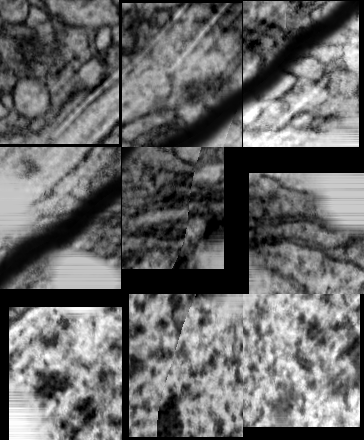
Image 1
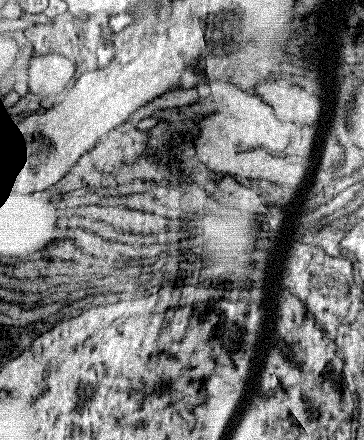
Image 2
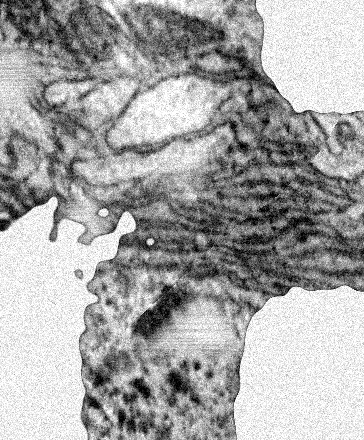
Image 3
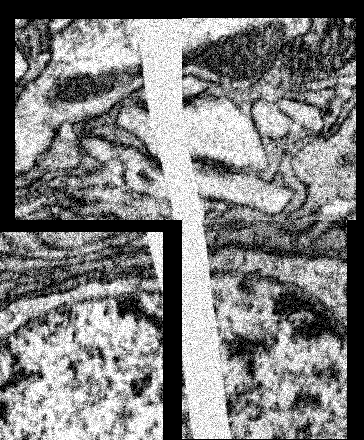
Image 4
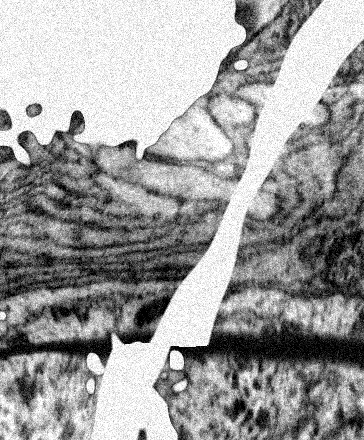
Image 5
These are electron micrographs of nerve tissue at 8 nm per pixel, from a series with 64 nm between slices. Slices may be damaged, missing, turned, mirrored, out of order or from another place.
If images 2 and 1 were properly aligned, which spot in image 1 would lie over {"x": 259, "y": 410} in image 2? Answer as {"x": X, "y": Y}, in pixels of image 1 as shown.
{"x": 266, "y": 351}

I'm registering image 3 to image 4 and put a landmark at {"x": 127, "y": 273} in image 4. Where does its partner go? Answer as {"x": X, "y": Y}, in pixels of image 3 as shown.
{"x": 198, "y": 245}

